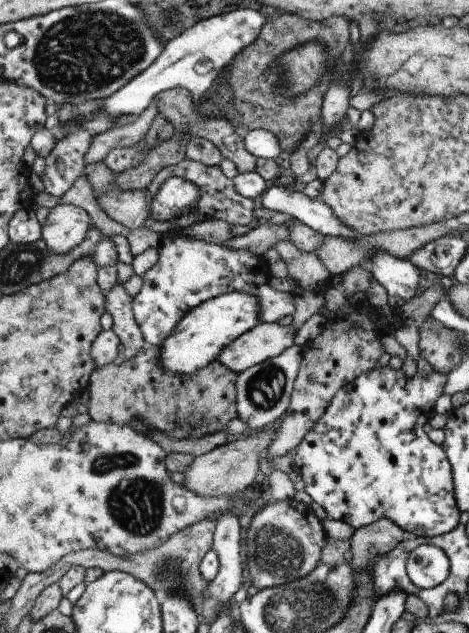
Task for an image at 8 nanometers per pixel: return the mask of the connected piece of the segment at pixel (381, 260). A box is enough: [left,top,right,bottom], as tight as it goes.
[365,251,420,309]

